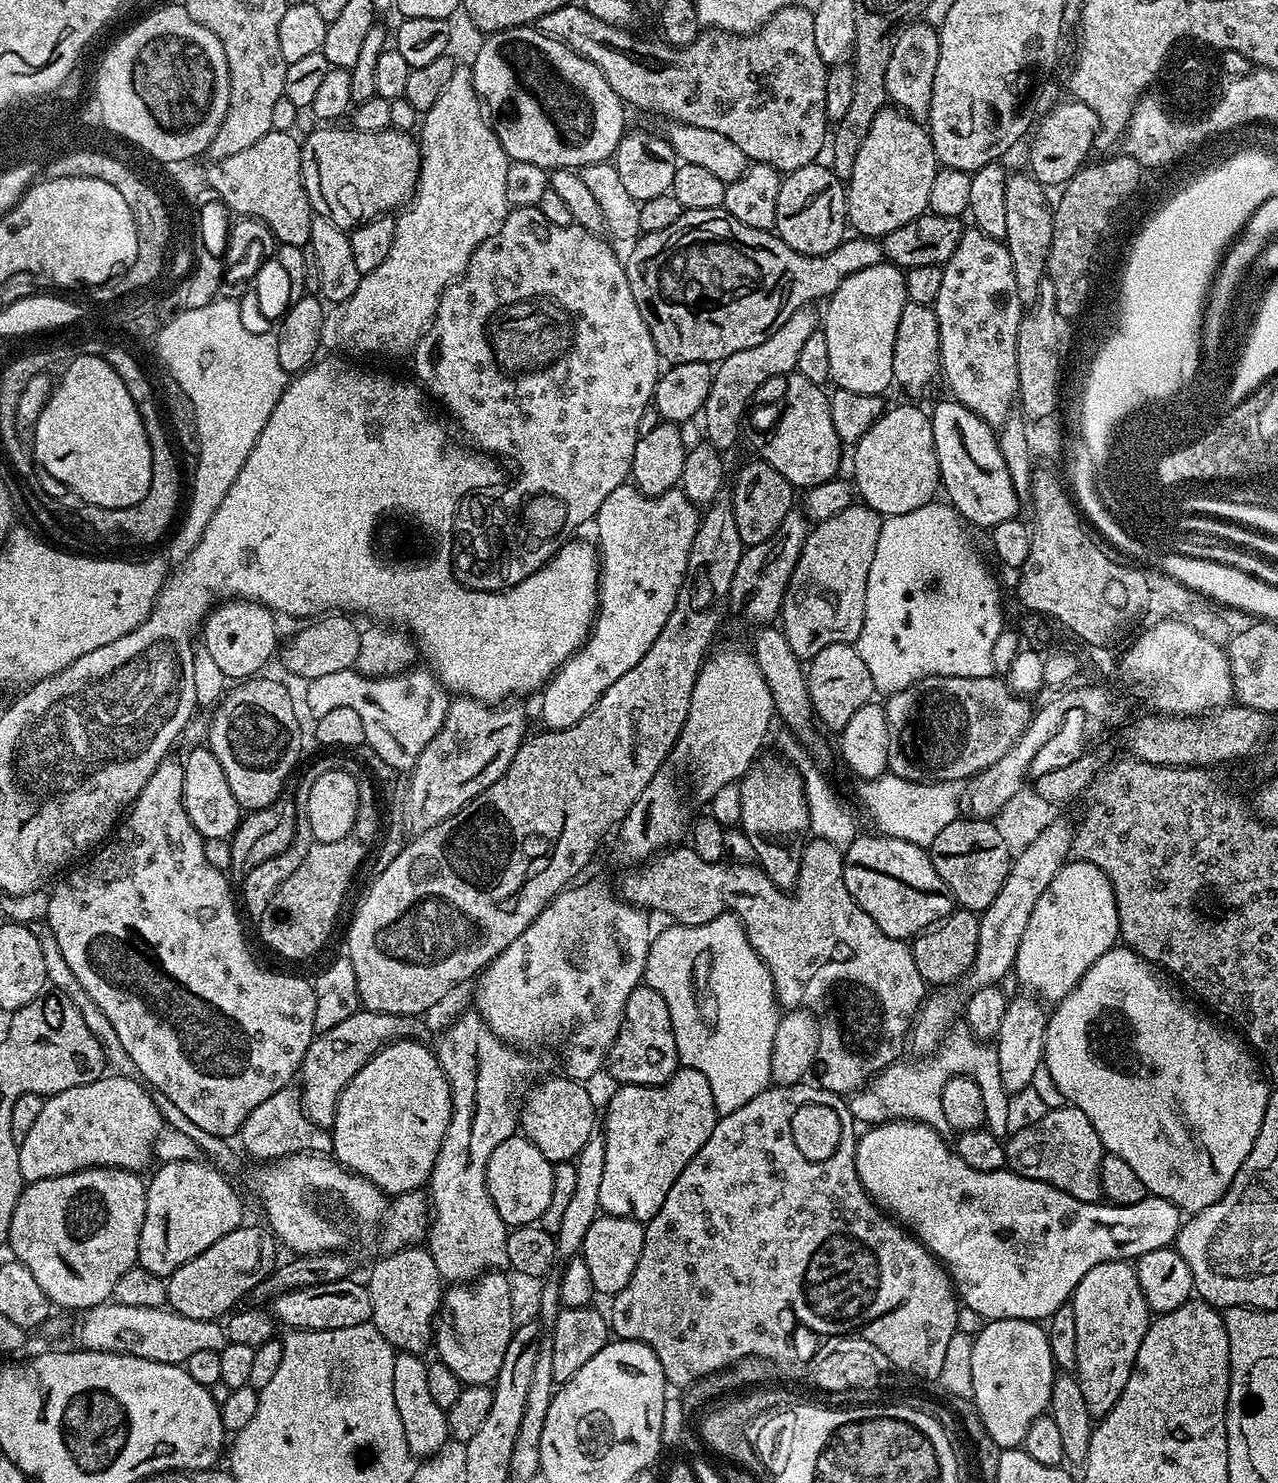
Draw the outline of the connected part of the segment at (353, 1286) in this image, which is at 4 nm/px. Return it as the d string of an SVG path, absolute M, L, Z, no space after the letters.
M353 1278L326 1282L318 1286L306 1286L298 1290L281 1292L275 1297L277 1321L289 1324L289 1329L305 1328L306 1330L342 1330L346 1326L358 1326L369 1323L372 1319L370 1294L363 1283Z

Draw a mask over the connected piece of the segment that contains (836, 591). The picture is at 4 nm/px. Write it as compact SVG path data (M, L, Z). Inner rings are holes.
M854 502L842 514L819 521L809 531L778 617L796 656L811 658L831 644L855 645L859 641L866 614L866 578L870 562L874 562L881 523L879 512Z

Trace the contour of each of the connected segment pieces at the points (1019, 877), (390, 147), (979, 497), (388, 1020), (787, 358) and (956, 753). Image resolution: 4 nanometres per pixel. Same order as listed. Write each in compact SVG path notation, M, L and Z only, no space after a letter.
M1054 818L1031 844L1011 857L1008 877L1002 890L998 890L994 902L990 902L987 910L979 913L978 950L972 969L966 977L969 989L999 985L1000 979L1015 969L1018 942L1022 942L1022 933L1026 930L1030 914L1043 890L1053 881L1054 874L1069 859L1074 832L1075 825L1072 822L1069 823L1064 818Z
M316 126L308 137L303 137L300 165L302 182L313 213L327 216L330 222L334 222L334 226L351 230L381 214L399 209L411 197L416 190L416 179L420 177L420 146L409 133L398 132L393 127L384 128L380 132L360 132L353 126L340 127L344 126Z
M951 398L930 408L930 419L940 483L943 491L948 491L947 499L952 507L969 525L977 524L984 530L990 530L998 522L1017 519L1016 511L1022 500L1014 490L1014 482L1010 482L1010 470L1006 470L1006 458L1002 458L993 425Z
M355 1012L346 1022L334 1026L334 1030L319 1033L306 1050L298 1073L298 1091L304 1113L320 1128L331 1129L336 1117L336 1103L346 1086L370 1062L375 1052L381 1052L385 1044L395 1040L412 1038L416 1033L417 1021L411 1016L395 1016L381 1012Z
M809 306L794 310L794 314L790 314L784 324L779 324L774 334L766 338L766 342L758 342L758 346L750 346L750 350L738 350L738 354L730 354L715 365L710 394L702 409L704 432L708 435L705 437L713 448L727 450L735 446L736 439L740 436L740 415L756 388L762 387L775 376L784 378L788 373L797 371L796 363L802 346L809 340L810 334L818 331L818 312L814 309L815 307Z
M995 675L983 676L982 678L958 678L957 676L927 676L906 690L898 690L887 697L884 704L884 713L888 723L888 772L891 775L902 778L903 780L919 780L921 782L964 782L969 778L984 772L1002 754L1006 754L1018 742L1021 734L1026 730L1028 721L1033 715L1033 705L1023 695L1017 695L1009 688L1003 679L996 680Z

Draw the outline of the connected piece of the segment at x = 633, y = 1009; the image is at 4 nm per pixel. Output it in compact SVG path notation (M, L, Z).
M641 986L636 988L630 994L630 998L626 1002L626 1014L624 1015L624 1021L622 1022L622 1030L618 1030L618 1038L614 1042L614 1046L608 1052L608 1058L606 1061L606 1072L616 1079L617 1085L622 1084L664 1084L674 1073L676 1069L681 1067L680 1055L678 1054L678 1046L675 1042L674 1026L670 1022L670 1010L666 1010L666 998L662 998L662 994L658 994L658 990L647 986Z

